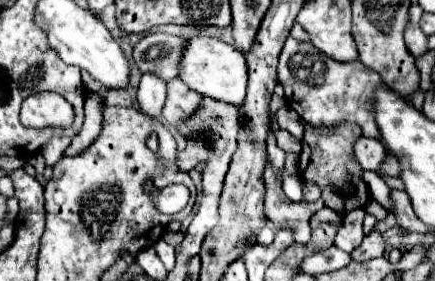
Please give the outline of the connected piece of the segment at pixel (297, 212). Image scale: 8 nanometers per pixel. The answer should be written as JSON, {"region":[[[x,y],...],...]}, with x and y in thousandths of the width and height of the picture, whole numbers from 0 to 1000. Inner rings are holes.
{"region":[[[685,559],[671,580],[653,580],[648,616],[639,623],[621,573],[611,573],[607,651],[611,651],[611,708],[607,708],[607,758],[616,779],[634,794],[634,808],[662,808],[676,822],[685,865],[713,858],[713,765],[722,765],[736,730],[694,730],[667,715],[648,680],[648,630],[685,623]]]}

